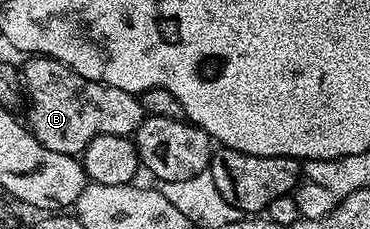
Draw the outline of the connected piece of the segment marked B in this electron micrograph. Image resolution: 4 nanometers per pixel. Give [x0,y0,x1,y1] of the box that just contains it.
[21,55,145,155]

